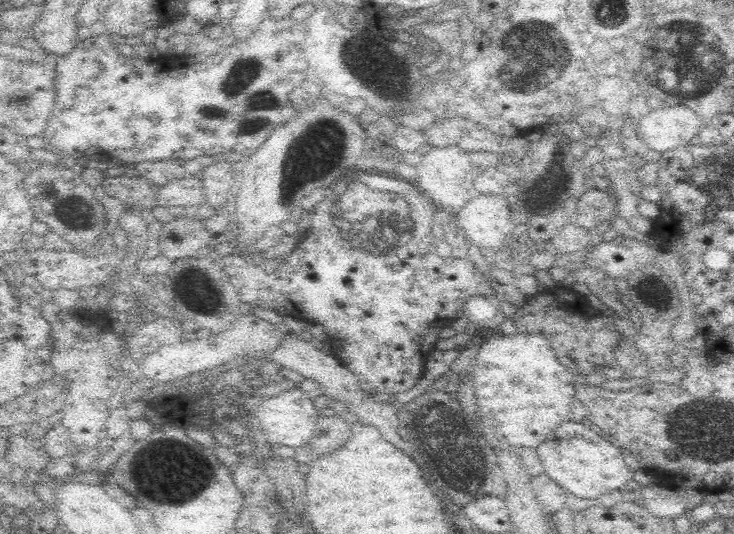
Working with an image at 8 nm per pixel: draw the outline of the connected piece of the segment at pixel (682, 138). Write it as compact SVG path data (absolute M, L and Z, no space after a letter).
M680 105L652 110L650 114L646 114L638 122L638 132L642 134L642 140L648 148L658 150L658 152L666 152L666 150L698 141L699 135L706 132L706 129L692 106Z

